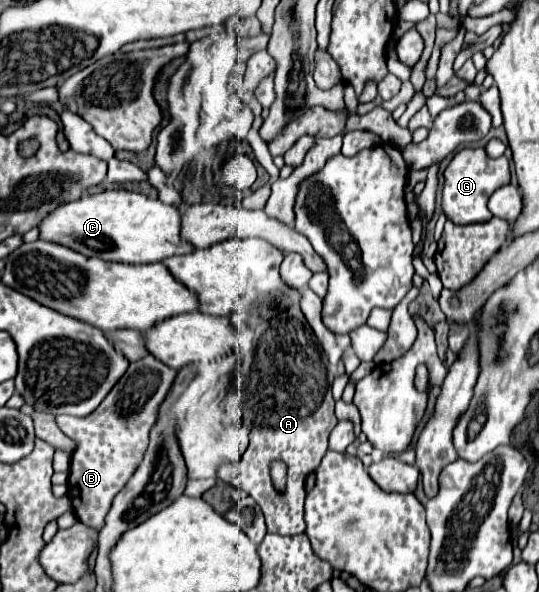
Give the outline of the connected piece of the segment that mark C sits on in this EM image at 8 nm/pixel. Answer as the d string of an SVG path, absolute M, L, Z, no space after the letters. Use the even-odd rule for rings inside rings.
M106 190L62 204L42 218L38 230L40 240L56 242L84 256L96 256L108 262L150 264L194 250L180 238L180 212L176 208L128 190Z

